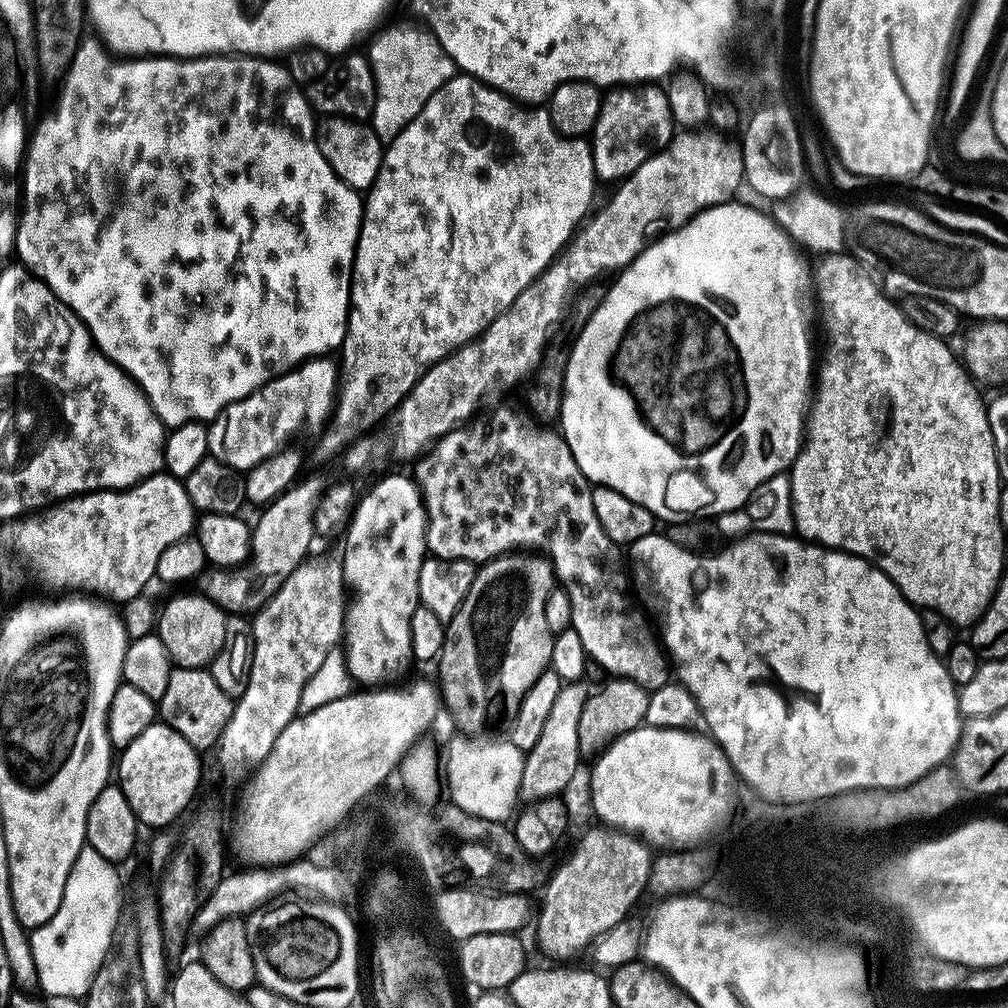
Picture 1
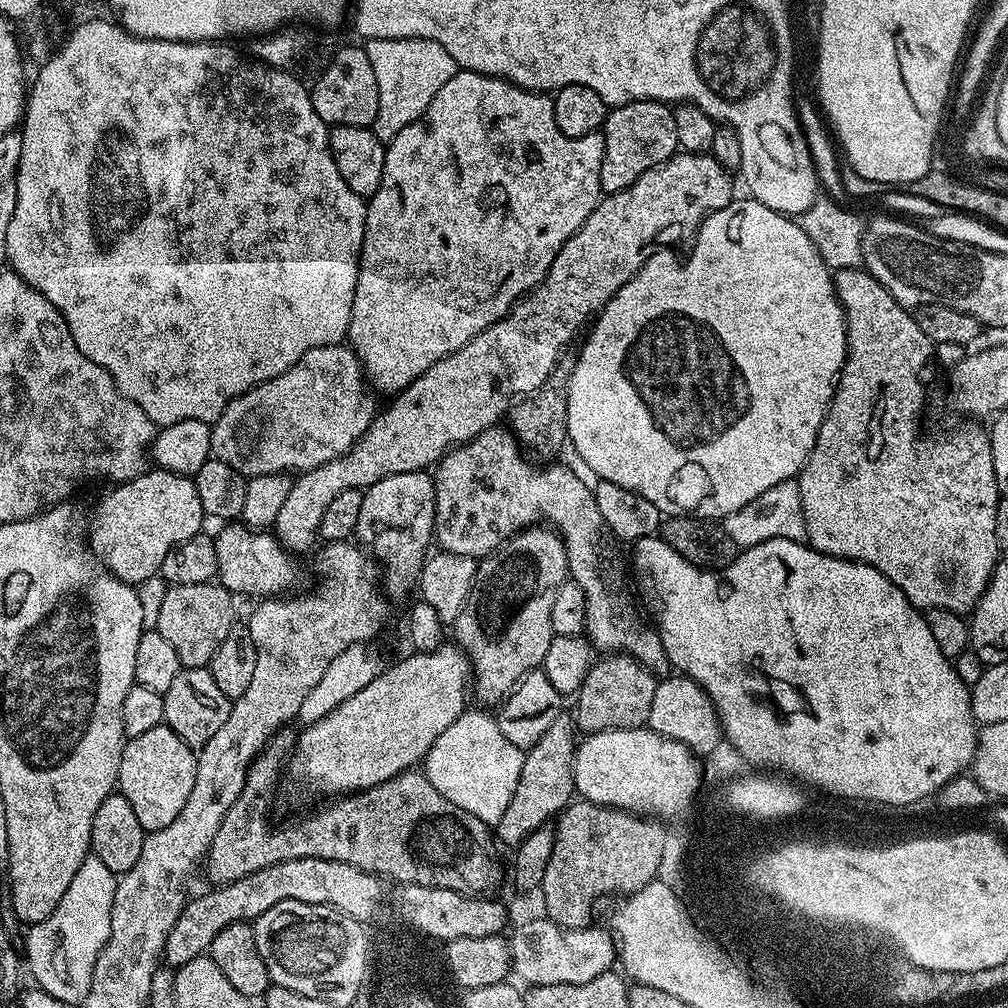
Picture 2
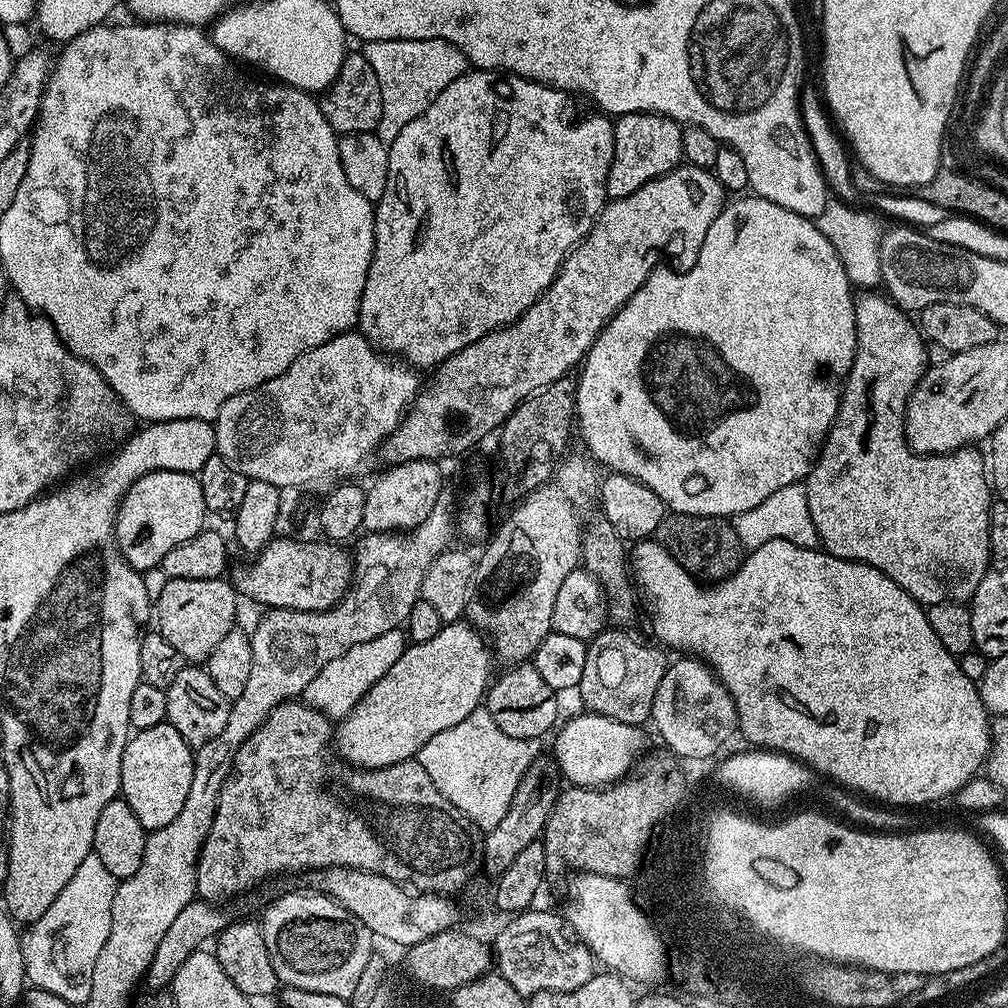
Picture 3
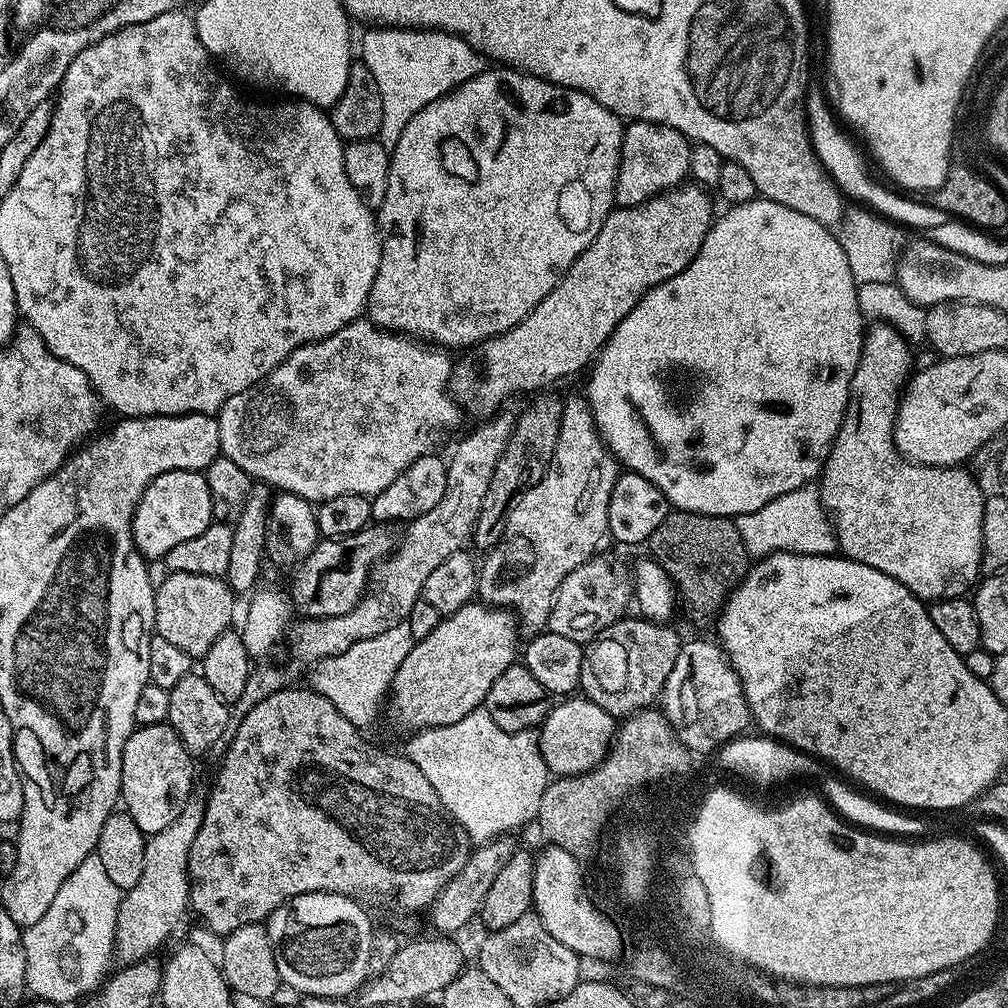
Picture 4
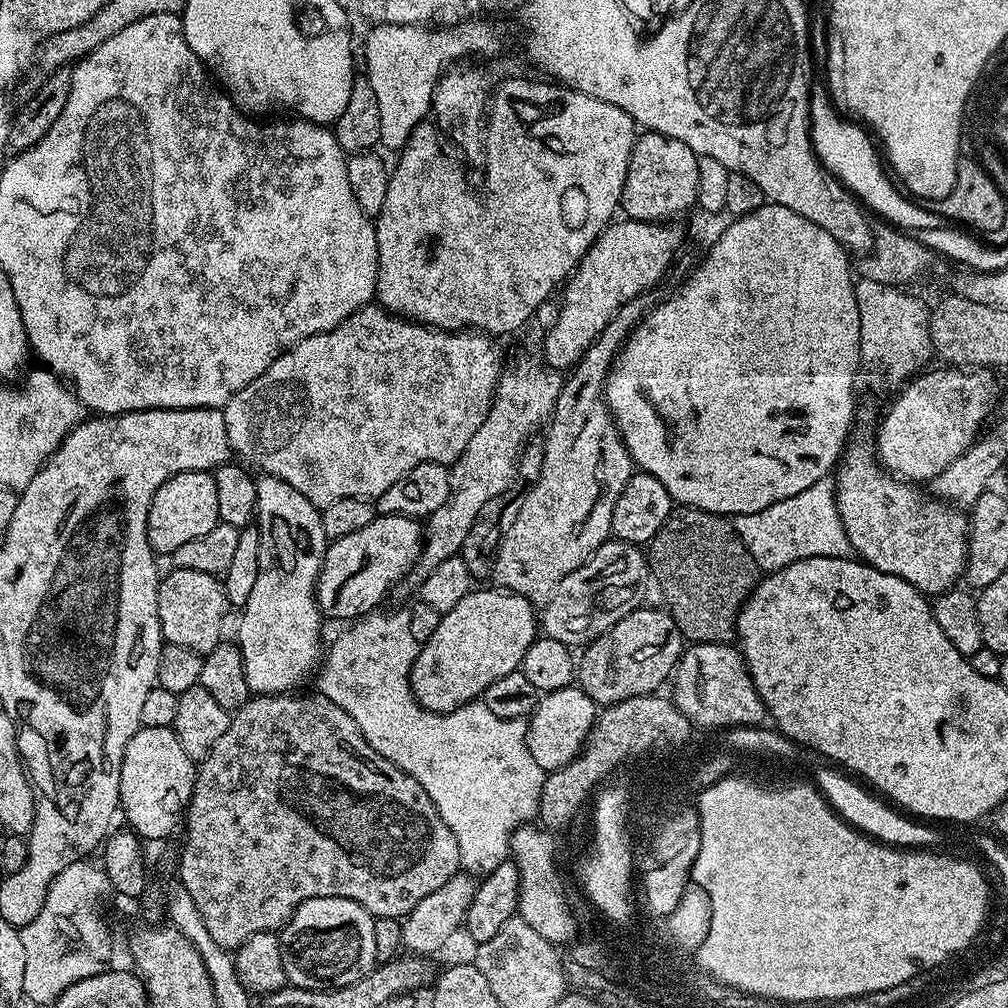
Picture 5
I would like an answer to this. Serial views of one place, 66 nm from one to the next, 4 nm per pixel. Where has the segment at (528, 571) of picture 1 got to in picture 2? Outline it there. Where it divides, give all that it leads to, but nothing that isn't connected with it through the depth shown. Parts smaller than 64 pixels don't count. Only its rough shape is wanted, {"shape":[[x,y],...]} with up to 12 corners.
{"shape":[[548,526],[477,563],[455,643],[499,705],[543,665],[568,550]]}

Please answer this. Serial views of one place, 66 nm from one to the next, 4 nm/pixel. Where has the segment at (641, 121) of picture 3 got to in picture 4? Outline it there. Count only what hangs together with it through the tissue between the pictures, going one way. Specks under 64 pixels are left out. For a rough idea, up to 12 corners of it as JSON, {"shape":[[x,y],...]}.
{"shape":[[649,120],[624,129],[616,204],[690,176],[692,144]]}

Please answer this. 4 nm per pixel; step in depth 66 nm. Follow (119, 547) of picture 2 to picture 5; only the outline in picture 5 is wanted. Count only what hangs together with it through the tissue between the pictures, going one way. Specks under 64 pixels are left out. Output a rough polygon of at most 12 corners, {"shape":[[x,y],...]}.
{"shape":[[179,472],[154,494],[152,551],[173,552],[220,523],[218,486]]}

